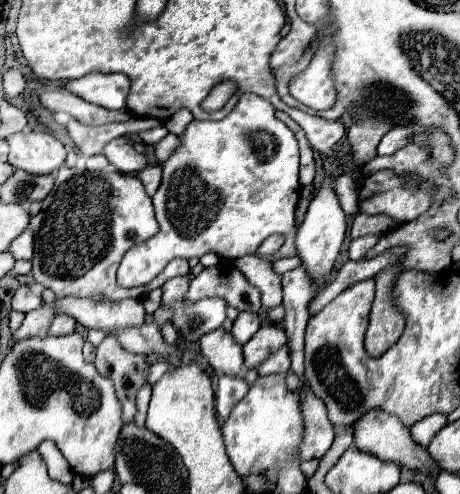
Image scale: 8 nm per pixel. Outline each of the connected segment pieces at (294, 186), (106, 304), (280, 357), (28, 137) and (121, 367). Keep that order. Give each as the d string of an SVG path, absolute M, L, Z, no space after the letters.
M241 94L235 110L221 122L193 120L181 136L181 146L163 164L163 182L153 196L161 230L125 254L117 272L119 284L125 288L147 284L173 258L189 260L215 252L235 260L255 254L271 234L283 234L285 243L269 261L296 255L293 214L299 186L295 134L275 116L273 104L265 98Z
M63 298L57 300L59 312L77 316L77 322L87 328L101 328L107 334L117 332L117 328L139 326L145 322L145 308L141 300L93 300L93 298Z
M287 344L283 348L279 348L277 352L273 352L263 364L259 364L257 372L261 376L267 376L267 374L277 374L277 372L287 372L289 370L289 364L291 364L291 356L289 356L289 348Z
M17 132L7 138L9 164L31 174L51 174L65 162L65 146L49 132Z
M107 336L97 346L95 366L103 376L113 380L117 398L123 406L123 426L127 426L129 422L133 422L137 412L135 396L139 388L147 384L147 372L149 372L147 356L127 352L115 340L115 336Z

